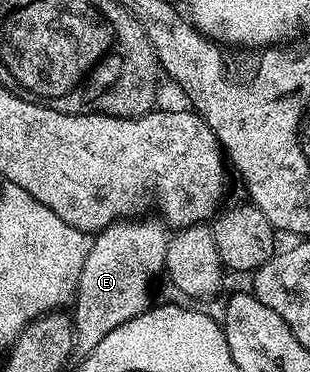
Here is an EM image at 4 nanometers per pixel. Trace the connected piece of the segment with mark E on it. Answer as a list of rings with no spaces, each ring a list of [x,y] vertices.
[[[141,219],[114,221],[92,238],[90,254],[79,276],[75,296],[77,310],[71,313],[78,354],[90,353],[115,327],[146,313],[154,304],[153,288],[165,273],[171,233],[164,220],[137,220]]]

